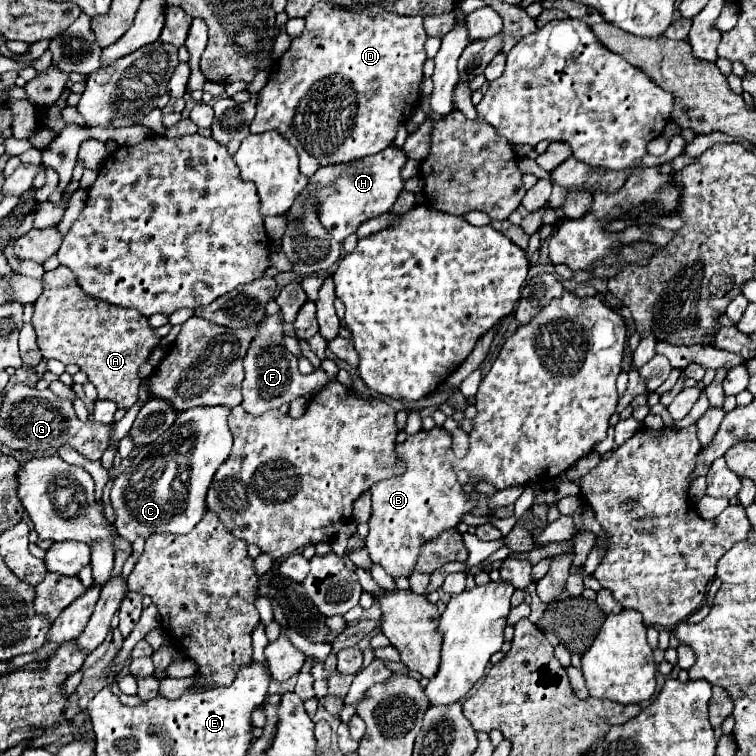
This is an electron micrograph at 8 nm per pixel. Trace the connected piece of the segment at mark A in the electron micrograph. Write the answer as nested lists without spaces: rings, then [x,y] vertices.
[[[59,266],[57,270],[43,274],[43,294],[35,302],[31,324],[43,358],[77,364],[87,374],[89,382],[95,384],[99,400],[113,400],[125,410],[139,400],[139,368],[161,344],[149,318],[139,310],[119,308],[105,300],[91,300],[91,296],[75,284],[75,274],[69,268]]]

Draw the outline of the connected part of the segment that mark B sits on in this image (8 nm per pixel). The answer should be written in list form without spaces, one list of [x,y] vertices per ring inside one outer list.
[[[445,428],[417,432],[403,444],[397,444],[395,452],[403,456],[407,470],[401,476],[381,480],[371,486],[373,514],[369,518],[369,536],[365,548],[375,564],[383,566],[393,578],[409,578],[415,572],[421,546],[427,540],[455,528],[463,522],[465,514],[471,514],[479,502],[471,500],[457,480],[453,438]]]

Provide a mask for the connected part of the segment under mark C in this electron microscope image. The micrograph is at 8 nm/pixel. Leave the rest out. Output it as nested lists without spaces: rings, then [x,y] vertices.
[[[225,406],[179,412],[175,424],[157,442],[147,444],[133,460],[133,466],[113,480],[111,502],[117,514],[115,528],[121,538],[133,544],[137,538],[157,532],[187,534],[199,524],[207,510],[207,488],[233,444],[227,416],[229,408]]]

